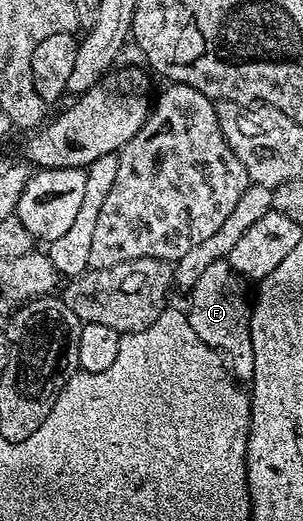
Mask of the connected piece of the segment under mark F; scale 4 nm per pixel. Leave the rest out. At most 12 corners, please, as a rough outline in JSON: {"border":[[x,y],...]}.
{"border":[[217,259],[191,288],[192,329],[253,380],[247,280]]}

